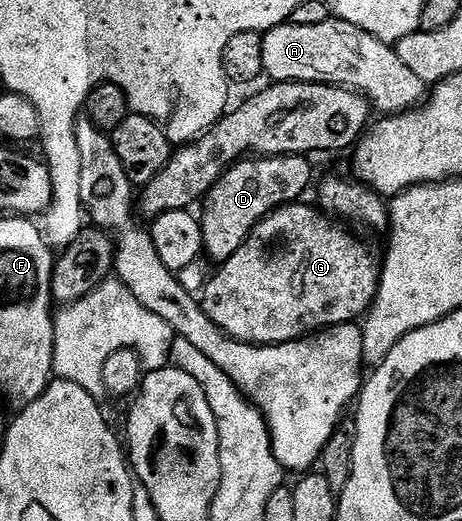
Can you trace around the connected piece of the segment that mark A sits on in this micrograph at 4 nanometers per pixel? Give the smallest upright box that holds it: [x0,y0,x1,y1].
[263,16,425,116]

